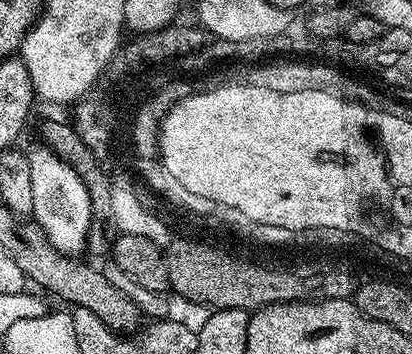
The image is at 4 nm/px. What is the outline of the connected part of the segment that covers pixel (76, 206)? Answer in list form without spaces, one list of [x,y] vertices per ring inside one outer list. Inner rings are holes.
[[[39,145],[27,152],[30,171],[30,190],[33,194],[31,218],[44,230],[44,236],[64,255],[80,257],[88,245],[88,230],[92,224],[92,202],[82,177],[52,152],[47,145]]]

